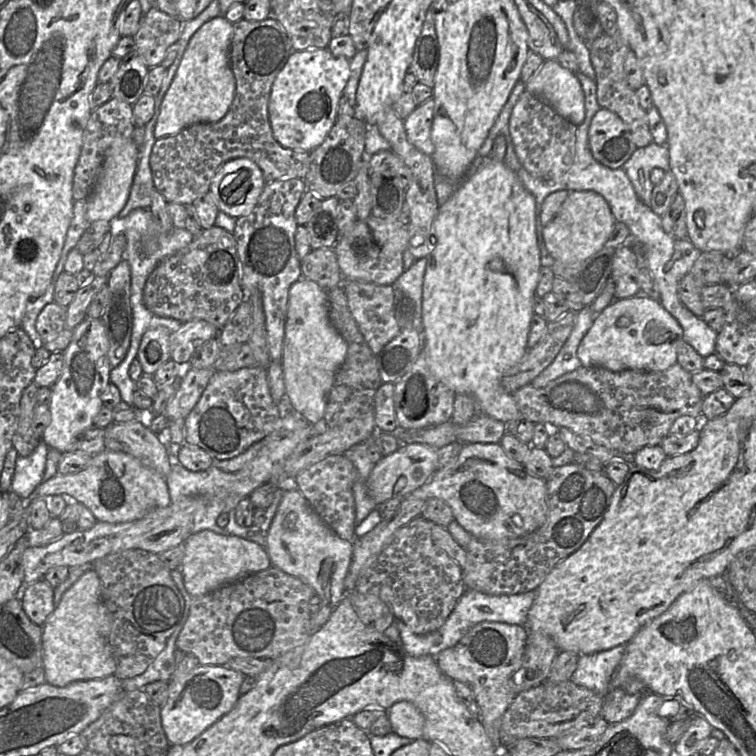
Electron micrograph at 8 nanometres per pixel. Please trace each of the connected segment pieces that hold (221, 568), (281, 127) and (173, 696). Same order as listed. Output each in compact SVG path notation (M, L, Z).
M202 530L189 535L183 545L185 554L179 569L187 592L194 599L272 566L264 547L234 535L221 535L210 530Z
M328 47L293 51L273 82L268 105L272 132L279 144L285 148L306 152L320 146L337 119L339 101L349 78L350 60L344 56L333 55Z
M204 665L188 674L175 674L168 682L168 696L160 707L162 728L170 745L185 745L229 713L236 705L246 676L227 666Z

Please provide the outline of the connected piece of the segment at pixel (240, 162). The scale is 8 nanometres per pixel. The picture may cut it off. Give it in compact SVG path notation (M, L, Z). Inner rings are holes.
M240 157L225 162L219 168L209 191L220 211L240 218L254 209L266 183L256 163Z

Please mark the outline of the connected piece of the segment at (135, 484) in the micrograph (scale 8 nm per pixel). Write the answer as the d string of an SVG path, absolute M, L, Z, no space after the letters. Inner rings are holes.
M108 449L93 455L81 471L66 475L57 473L54 477L38 485L28 497L22 498L23 508L27 509L29 504L38 497L55 495L62 495L66 501L82 503L92 512L97 521L112 524L141 519L152 509L167 507L171 503L166 477L143 465L132 455Z

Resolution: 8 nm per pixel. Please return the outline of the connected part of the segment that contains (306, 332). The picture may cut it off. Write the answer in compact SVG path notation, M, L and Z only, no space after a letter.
M301 277L289 289L281 364L286 395L294 409L312 424L324 417L335 374L347 351L347 342L330 321L327 291Z

